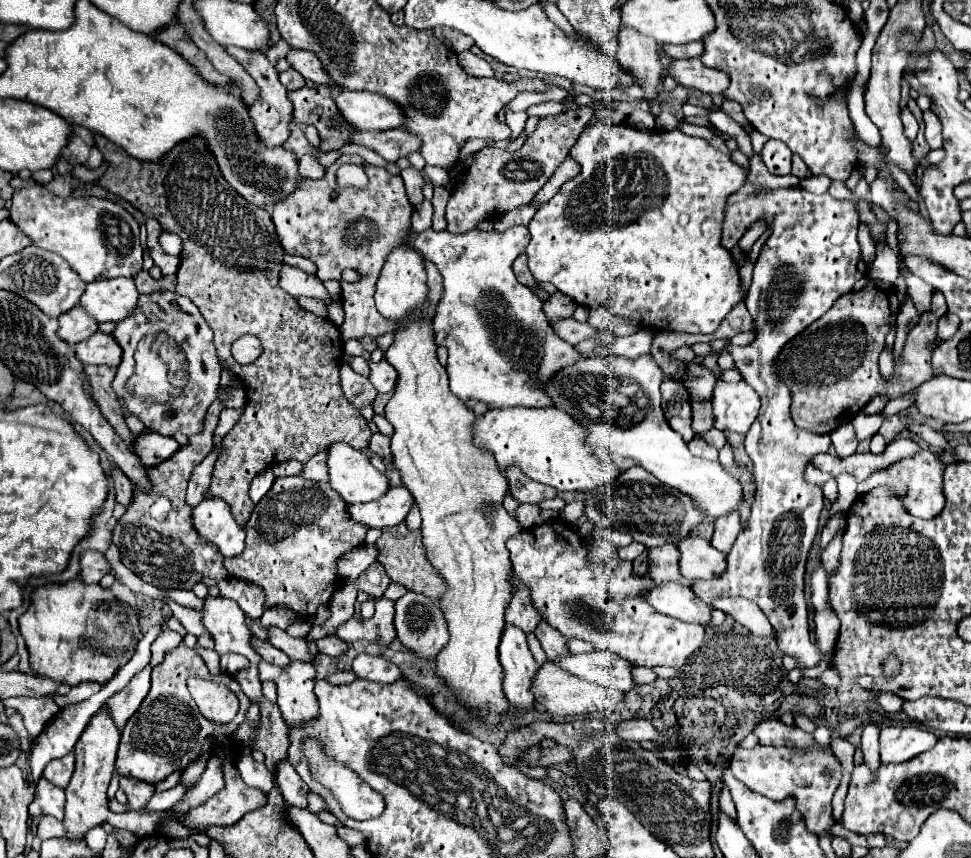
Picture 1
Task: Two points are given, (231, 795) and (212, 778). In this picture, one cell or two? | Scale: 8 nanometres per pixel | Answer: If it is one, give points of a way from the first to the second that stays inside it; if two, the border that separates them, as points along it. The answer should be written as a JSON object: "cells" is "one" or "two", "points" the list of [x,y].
{"cells":"two","points":[[188,814],[193,809],[203,806],[206,800],[209,800],[220,790],[223,790],[223,785],[225,785],[225,775],[223,775],[225,758]]}

